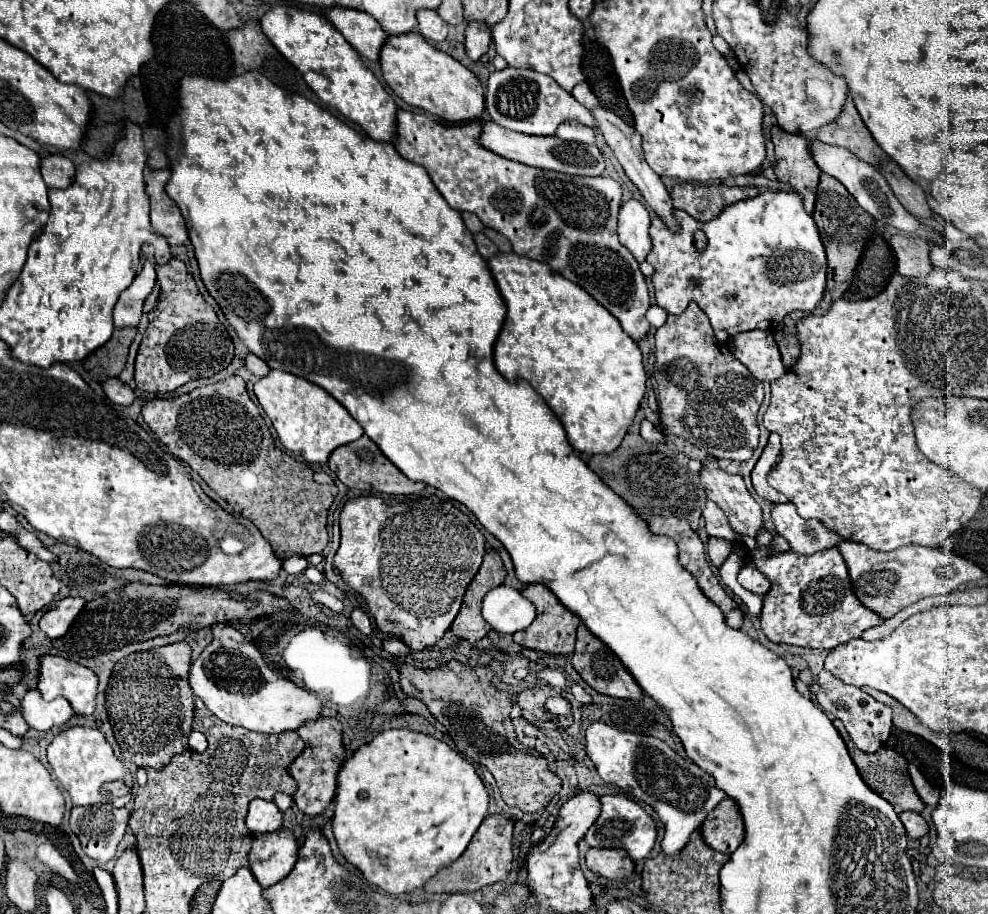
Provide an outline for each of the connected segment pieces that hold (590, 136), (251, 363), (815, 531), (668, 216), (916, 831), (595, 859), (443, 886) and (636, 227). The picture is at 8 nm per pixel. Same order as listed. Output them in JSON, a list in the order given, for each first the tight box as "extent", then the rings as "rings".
[{"extent":[556,120,596,144],"rings":[[[566,120],[558,126],[556,136],[562,140],[576,140],[576,142],[586,142],[586,144],[596,142],[596,130],[594,128],[588,128],[580,122],[570,122],[570,120]]]},{"extent":[246,354,270,376],"rings":[[[248,354],[248,356],[246,356],[246,368],[248,368],[252,374],[256,374],[256,376],[266,376],[266,374],[270,372],[268,364],[266,364],[264,360],[260,360],[256,354]]]},{"extent":[772,502,840,556],"rings":[[[792,502],[772,504],[772,522],[776,526],[776,532],[784,536],[790,542],[792,550],[798,554],[808,556],[818,550],[838,546],[840,542],[840,536],[824,528],[818,520],[800,518]]]},{"extent":[592,108,678,230],"rings":[[[594,108],[592,114],[596,116],[596,120],[598,120],[598,130],[604,134],[606,144],[614,150],[614,154],[616,154],[618,162],[622,164],[626,176],[636,184],[636,188],[642,192],[644,200],[654,208],[654,212],[656,212],[658,216],[662,216],[662,220],[668,224],[668,228],[670,228],[670,230],[678,230],[678,224],[676,224],[676,220],[674,220],[674,216],[672,216],[672,200],[670,200],[670,194],[668,194],[666,186],[662,184],[660,176],[644,162],[642,136],[640,136],[632,126],[628,126],[620,116],[616,116],[614,112],[610,112],[610,110],[606,110],[606,108]]]},{"extent":[900,812,928,838],"rings":[[[902,812],[900,820],[902,820],[910,838],[922,838],[928,834],[928,824],[918,812]]]},{"extent":[586,848,636,880],"rings":[[[590,848],[586,854],[586,866],[598,876],[620,880],[620,878],[628,878],[634,872],[636,864],[622,848],[610,848],[610,850]]]},{"extent":[424,814,514,894],"rings":[[[490,814],[484,818],[482,826],[474,834],[474,842],[470,842],[470,850],[458,858],[452,866],[440,870],[430,882],[426,882],[424,890],[430,894],[452,894],[452,892],[474,892],[486,884],[494,884],[504,880],[512,868],[512,830],[514,822],[502,814]]]},{"extent":[618,200,652,262],"rings":[[[626,200],[618,214],[618,236],[620,242],[634,254],[638,262],[644,262],[648,252],[652,250],[650,244],[650,214],[638,200]]]}]

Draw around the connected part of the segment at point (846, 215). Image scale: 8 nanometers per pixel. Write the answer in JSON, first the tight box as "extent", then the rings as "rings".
{"extent":[814,174,876,314],"rings":[[[828,174],[820,176],[814,220],[818,224],[818,230],[820,230],[824,248],[826,248],[826,256],[828,256],[828,286],[826,286],[826,292],[824,292],[820,306],[814,310],[816,314],[824,314],[832,306],[832,302],[838,300],[852,284],[854,270],[856,270],[860,254],[862,254],[862,250],[864,250],[872,230],[874,230],[876,220],[870,214],[866,214],[866,210],[862,210],[858,206],[854,196],[836,178],[832,178]]]}

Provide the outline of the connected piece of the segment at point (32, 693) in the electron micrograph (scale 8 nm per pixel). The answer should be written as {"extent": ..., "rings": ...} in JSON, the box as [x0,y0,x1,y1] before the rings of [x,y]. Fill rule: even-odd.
{"extent":[22,688,74,732],"rings":[[[30,688],[22,698],[22,714],[30,728],[46,732],[52,726],[66,724],[74,716],[74,710],[66,698],[54,698],[46,702],[36,688]]]}

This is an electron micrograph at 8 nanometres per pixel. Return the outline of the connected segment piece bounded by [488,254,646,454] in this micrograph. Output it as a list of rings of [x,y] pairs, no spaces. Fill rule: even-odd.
[[[500,254],[490,258],[488,264],[508,306],[502,332],[494,346],[496,368],[510,368],[510,376],[520,376],[530,382],[562,422],[574,450],[582,454],[614,452],[632,426],[646,390],[646,372],[638,344],[606,308],[598,306],[580,286],[564,280],[542,262],[518,254]]]

